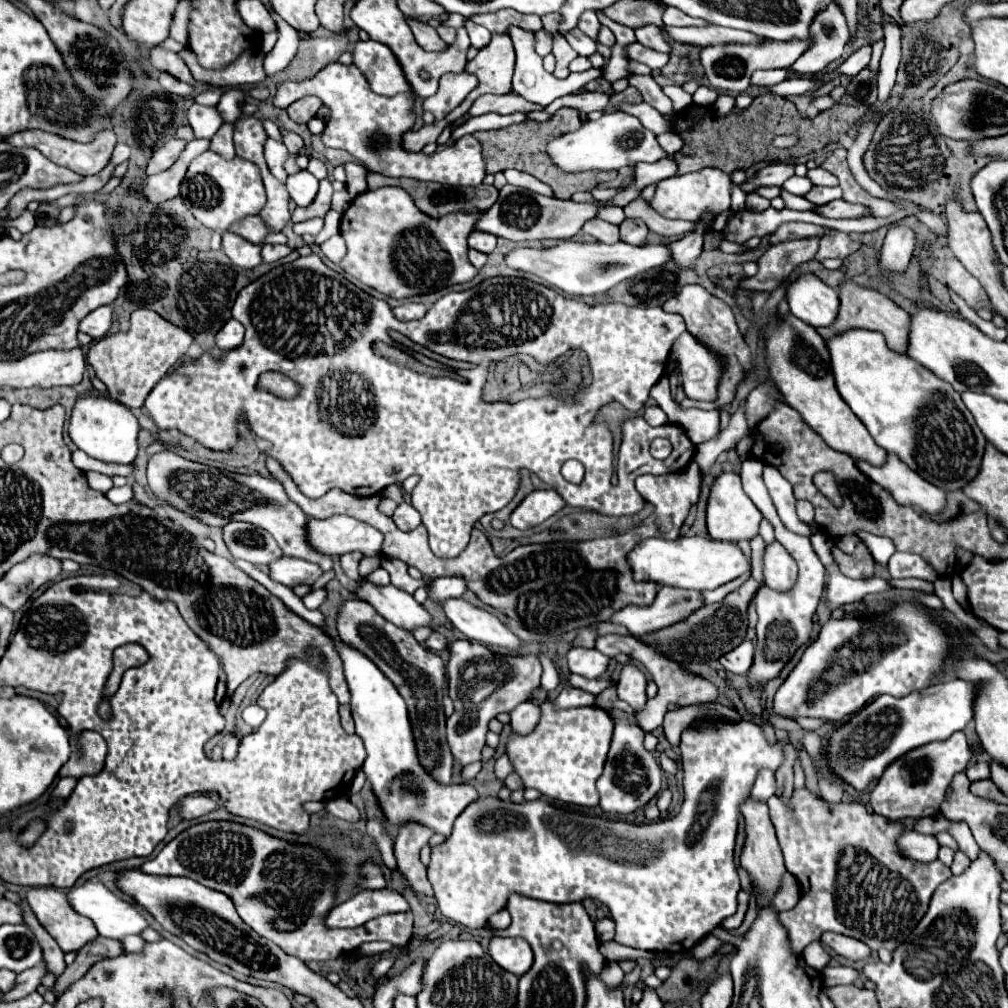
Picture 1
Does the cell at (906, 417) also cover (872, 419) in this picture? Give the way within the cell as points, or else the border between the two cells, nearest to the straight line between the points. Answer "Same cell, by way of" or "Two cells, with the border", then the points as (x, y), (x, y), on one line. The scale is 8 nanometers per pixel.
Same cell, by way of (868, 412)

